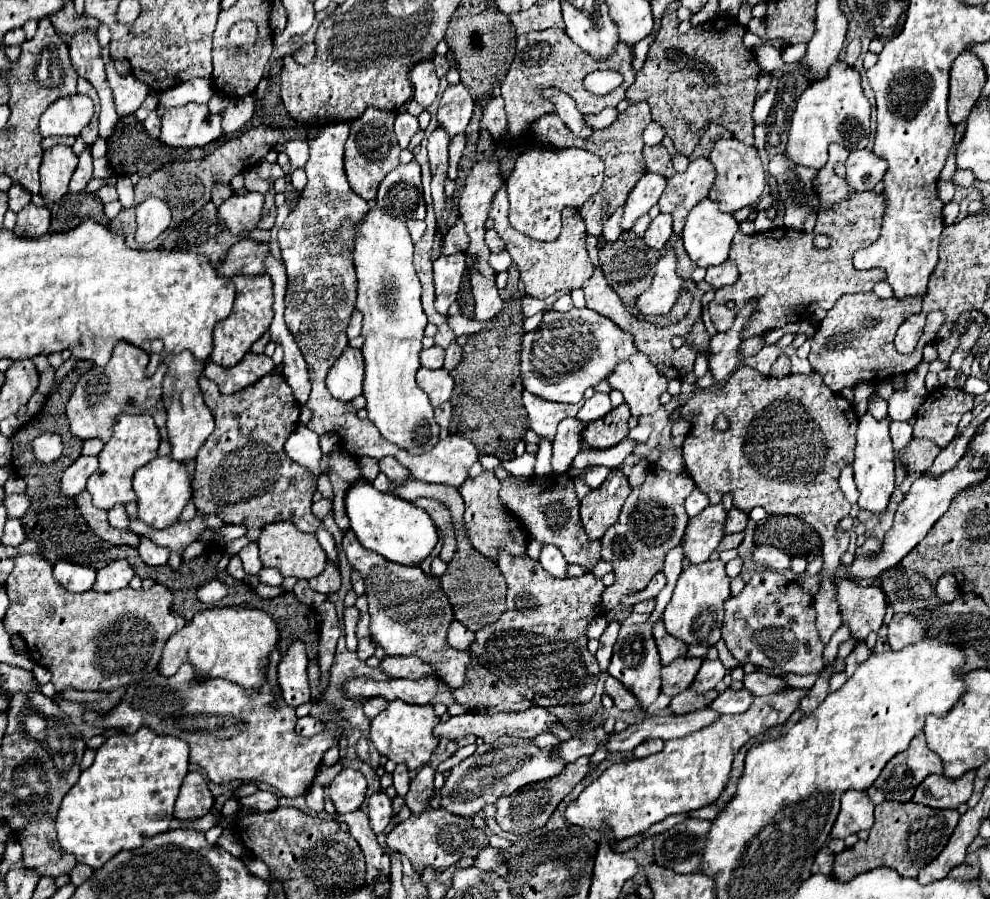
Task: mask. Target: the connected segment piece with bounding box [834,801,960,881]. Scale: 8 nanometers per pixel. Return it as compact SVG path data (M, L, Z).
M882 801L880 805L876 805L876 823L870 829L870 837L866 841L858 841L854 847L846 847L836 855L834 877L838 881L848 881L854 875L872 871L876 867L890 867L902 877L916 877L924 865L934 861L936 855L942 853L958 825L958 819L958 811L932 809L912 801Z

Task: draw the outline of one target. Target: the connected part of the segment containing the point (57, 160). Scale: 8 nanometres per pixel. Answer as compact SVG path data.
M54 145L44 151L44 159L40 165L40 195L52 205L60 197L68 193L68 183L72 173L78 167L78 157L66 145Z

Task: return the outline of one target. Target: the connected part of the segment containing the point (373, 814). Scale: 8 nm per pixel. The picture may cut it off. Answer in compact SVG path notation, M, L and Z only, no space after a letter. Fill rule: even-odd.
M378 791L370 797L370 825L374 833L382 833L392 819L392 801L386 793Z

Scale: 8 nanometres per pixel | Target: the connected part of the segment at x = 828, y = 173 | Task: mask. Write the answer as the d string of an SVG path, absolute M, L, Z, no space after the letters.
M833 143L829 146L828 154L828 163L814 177L814 191L818 195L820 211L828 211L830 207L842 203L842 199L848 199L850 195L856 193L856 191L850 191L846 177L838 177L834 173L834 154L850 154L850 151L842 145Z

